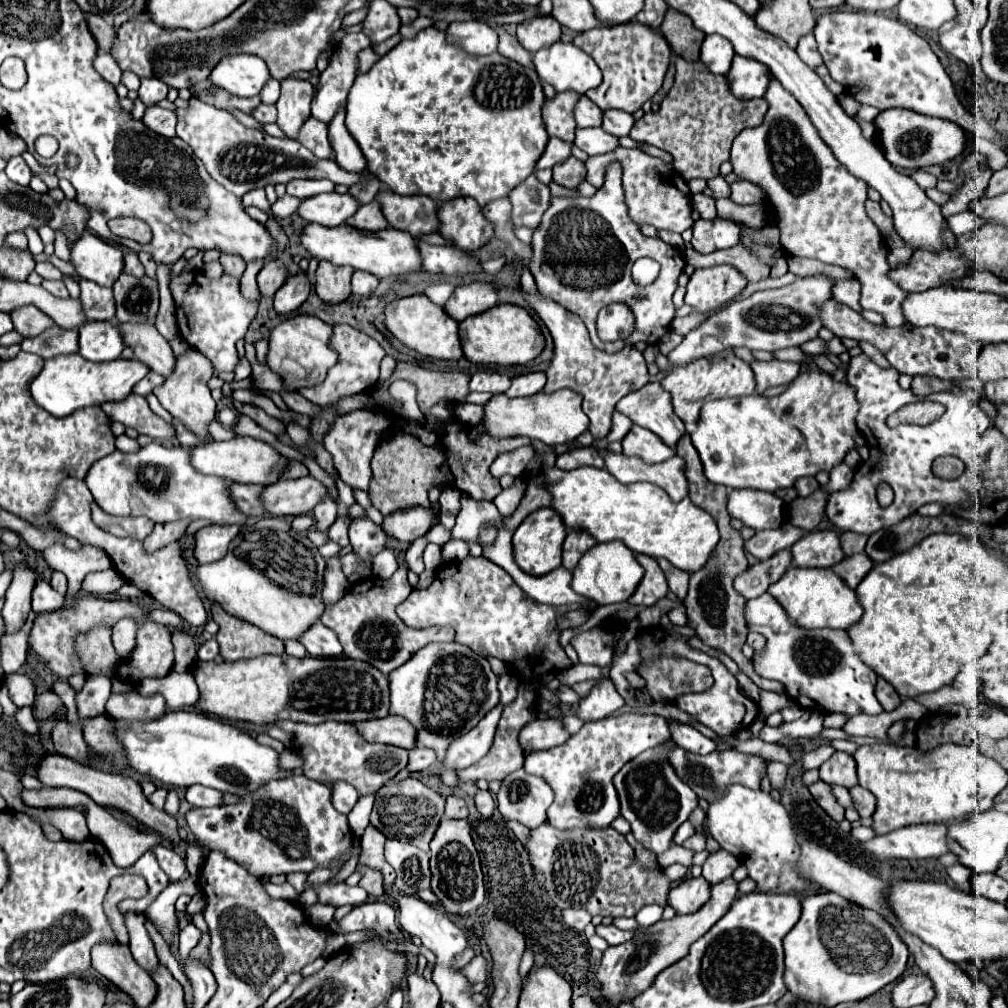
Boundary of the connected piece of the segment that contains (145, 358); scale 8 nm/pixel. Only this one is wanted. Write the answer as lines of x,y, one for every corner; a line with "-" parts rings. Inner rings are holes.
119,323
119,327
123,329
123,343
127,343
127,347
133,349
133,355
137,361
145,363
151,371
169,377
169,373
175,367
175,355
169,347
169,343
165,341
165,337
155,329
155,325
151,323

